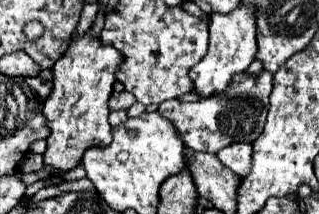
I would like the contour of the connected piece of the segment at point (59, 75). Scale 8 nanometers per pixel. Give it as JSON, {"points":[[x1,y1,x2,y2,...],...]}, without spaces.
{"points":[[88,31,84,37,74,37,68,51,52,67,54,73,54,91,44,101,42,115,46,117,46,127,50,135,46,137,44,167,54,169,54,177,60,177,64,171,78,167,82,155,90,147,108,147,112,143,110,123,108,123,108,97,116,81,114,73,122,63,120,51,112,45,102,45,100,39,92,37]]}

